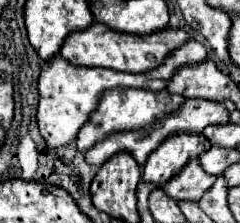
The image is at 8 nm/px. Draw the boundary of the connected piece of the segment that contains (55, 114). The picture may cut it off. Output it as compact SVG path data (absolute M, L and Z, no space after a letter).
M189 40L187 44L183 44L183 48L177 48L177 52L173 52L167 58L167 64L163 64L163 68L155 68L155 72L145 72L139 76L129 74L129 72L111 72L107 68L75 68L73 64L67 64L57 54L53 60L49 60L43 66L43 72L39 76L39 110L37 110L39 132L45 138L47 146L53 150L69 146L77 140L79 130L89 120L89 116L95 112L107 88L143 88L143 90L159 92L167 88L169 80L179 68L201 64L205 60L207 60L207 50L203 44L195 40Z

